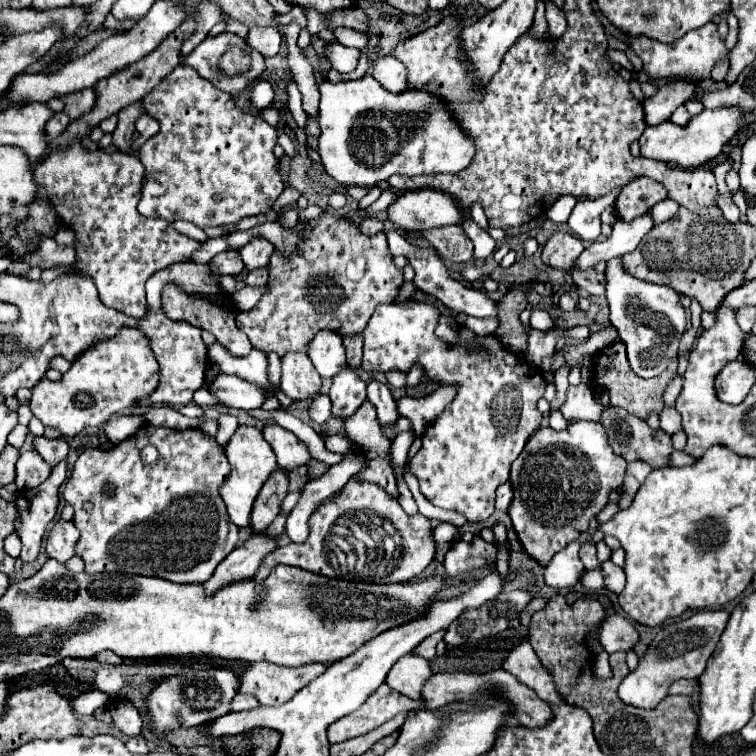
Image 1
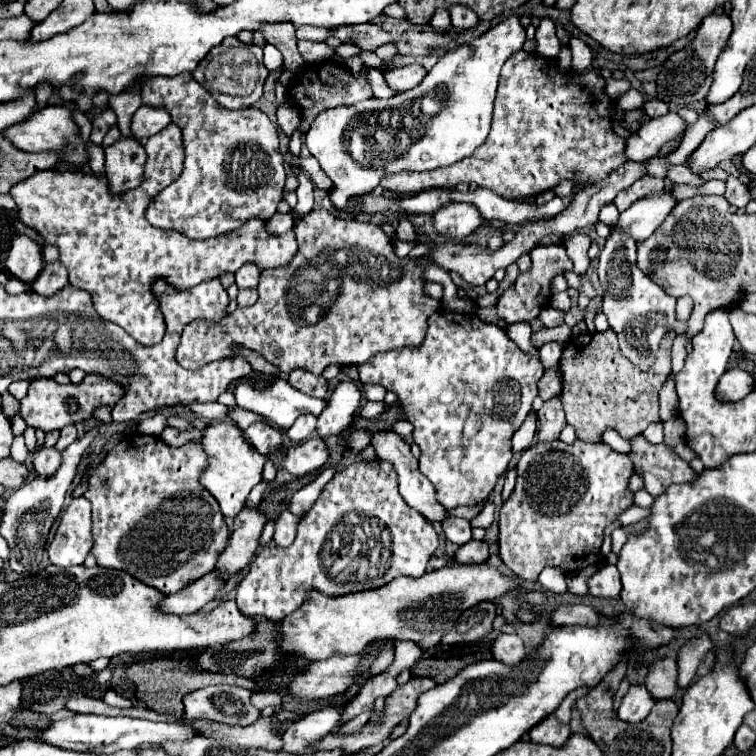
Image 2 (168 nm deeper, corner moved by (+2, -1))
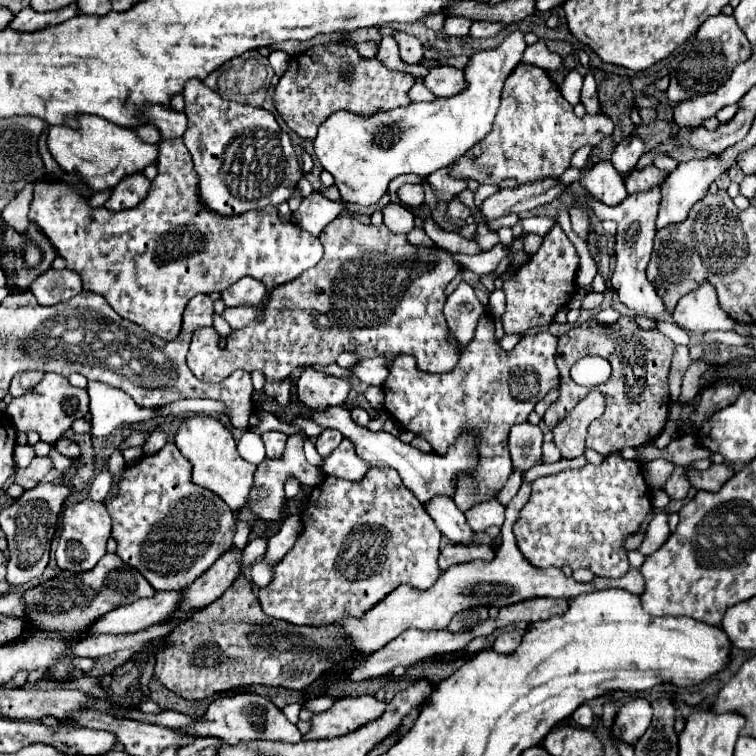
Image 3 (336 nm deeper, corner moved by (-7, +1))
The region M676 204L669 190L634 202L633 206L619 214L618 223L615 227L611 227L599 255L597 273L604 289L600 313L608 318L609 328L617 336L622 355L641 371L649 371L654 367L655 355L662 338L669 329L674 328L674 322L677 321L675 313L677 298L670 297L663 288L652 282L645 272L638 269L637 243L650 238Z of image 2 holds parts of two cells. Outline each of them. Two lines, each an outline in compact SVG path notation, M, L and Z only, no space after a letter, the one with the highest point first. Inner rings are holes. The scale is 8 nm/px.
M669 190L660 195L641 198L619 214L615 229L633 238L635 242L642 243L652 236L676 204Z
M611 227L605 245L600 251L597 266L600 284L604 289L600 313L605 314L608 318L609 328L615 332L619 347L621 347L621 353L626 360L641 371L649 371L651 367L654 367L655 355L657 355L662 338L666 336L669 329L674 328L674 322L677 321L675 313L677 298L670 297L664 292L663 288L652 282L652 279L645 272L638 269L636 259L637 242L626 234L617 231L615 227Z

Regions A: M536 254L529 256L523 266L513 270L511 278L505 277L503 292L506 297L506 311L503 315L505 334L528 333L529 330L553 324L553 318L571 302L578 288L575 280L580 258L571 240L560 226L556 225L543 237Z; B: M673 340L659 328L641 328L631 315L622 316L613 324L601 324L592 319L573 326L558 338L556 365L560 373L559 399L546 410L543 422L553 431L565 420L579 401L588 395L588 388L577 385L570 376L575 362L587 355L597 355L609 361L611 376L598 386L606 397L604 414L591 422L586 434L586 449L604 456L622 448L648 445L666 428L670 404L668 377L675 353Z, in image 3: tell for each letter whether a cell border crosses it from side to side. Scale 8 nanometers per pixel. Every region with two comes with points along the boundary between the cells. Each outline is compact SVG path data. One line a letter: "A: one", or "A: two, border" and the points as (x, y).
A: one
B: one

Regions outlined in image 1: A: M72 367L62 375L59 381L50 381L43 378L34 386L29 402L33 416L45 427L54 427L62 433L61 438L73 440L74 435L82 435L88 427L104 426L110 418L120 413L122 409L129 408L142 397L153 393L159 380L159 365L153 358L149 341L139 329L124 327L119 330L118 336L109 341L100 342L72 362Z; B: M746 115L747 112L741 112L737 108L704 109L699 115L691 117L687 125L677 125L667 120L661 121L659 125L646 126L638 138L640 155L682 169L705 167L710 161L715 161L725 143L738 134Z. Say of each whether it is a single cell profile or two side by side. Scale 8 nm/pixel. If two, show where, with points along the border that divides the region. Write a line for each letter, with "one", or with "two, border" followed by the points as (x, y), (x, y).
A: one
B: one

